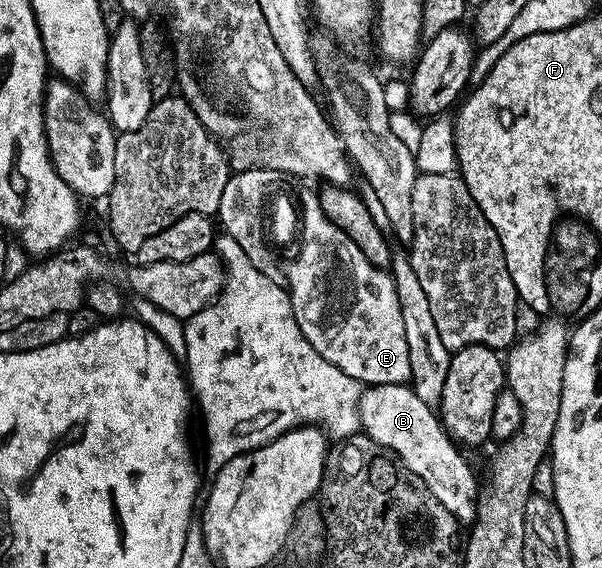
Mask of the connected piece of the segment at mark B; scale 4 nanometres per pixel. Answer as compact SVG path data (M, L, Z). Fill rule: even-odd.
M410 384L372 385L364 388L359 400L359 414L362 432L411 466L414 473L427 484L429 491L433 491L440 503L455 516L456 521L474 522L477 504L475 473L459 454L460 446L443 428L436 410L421 403Z

